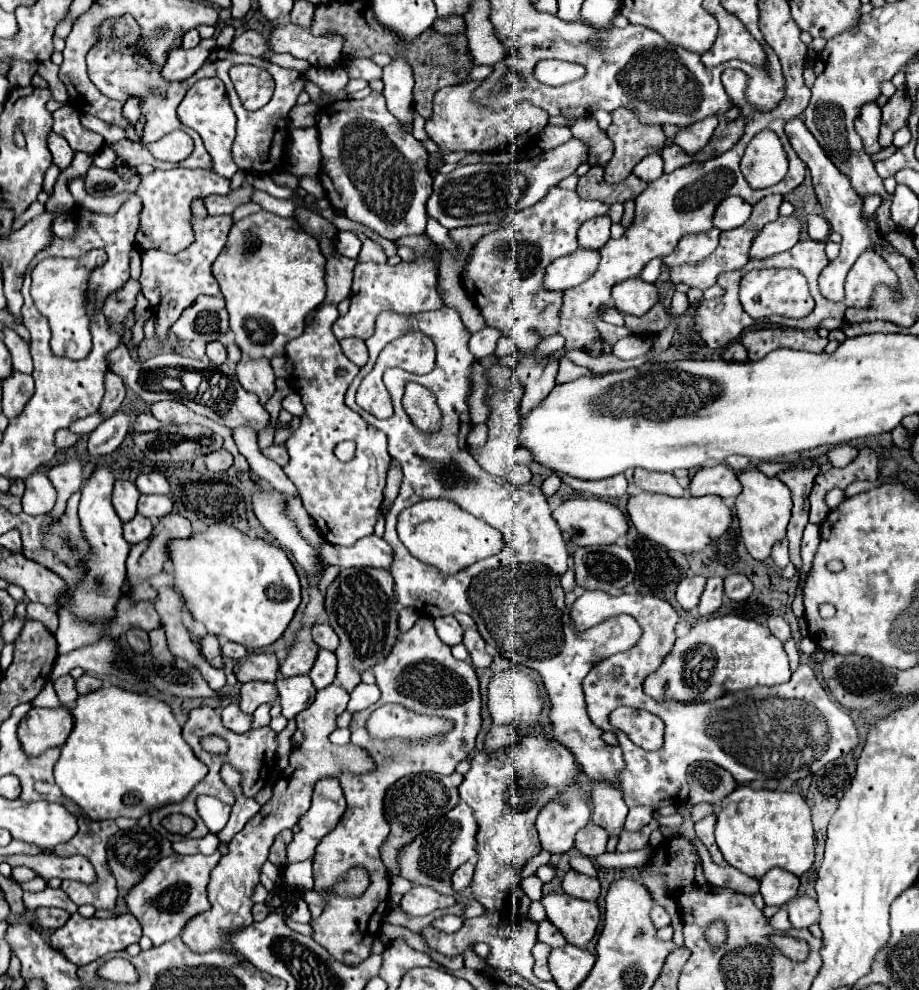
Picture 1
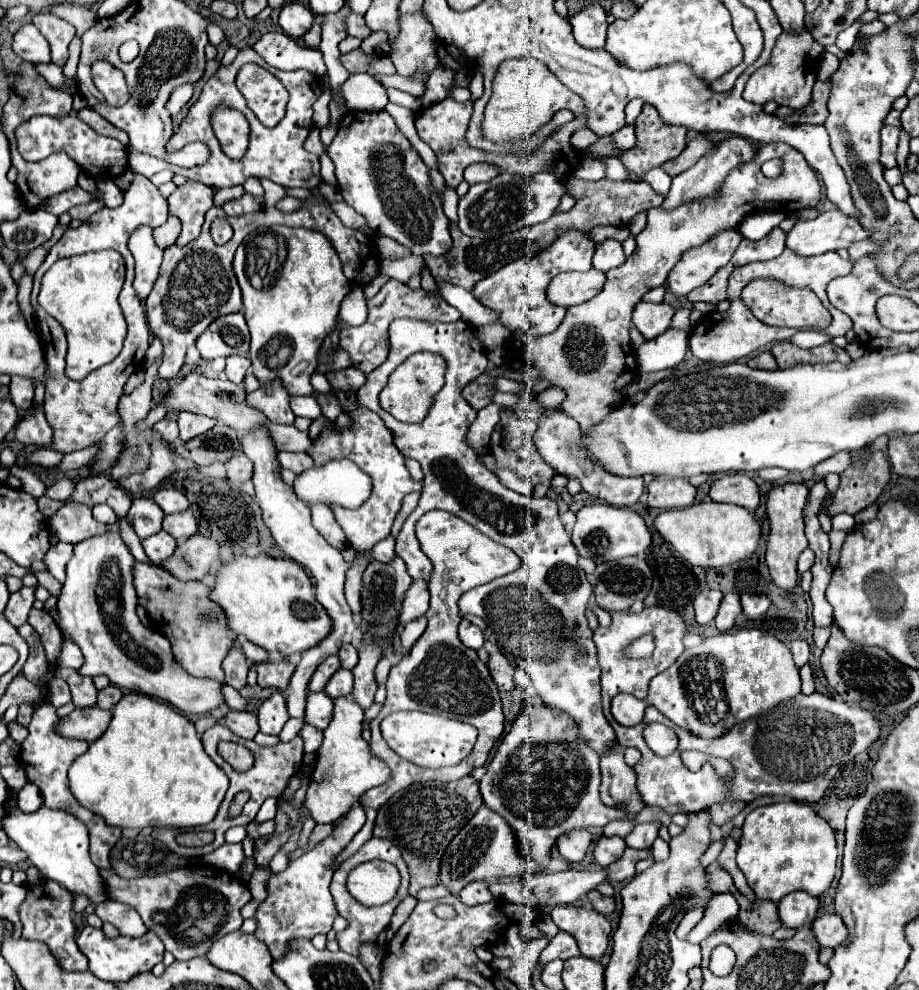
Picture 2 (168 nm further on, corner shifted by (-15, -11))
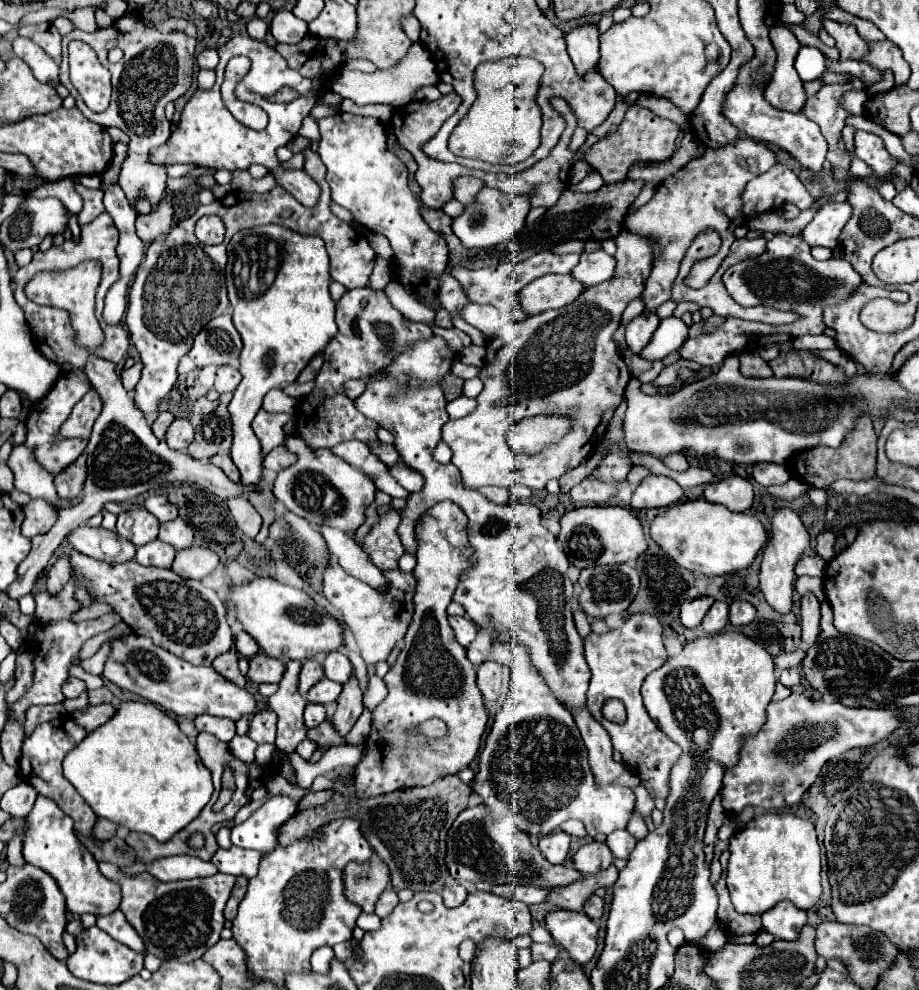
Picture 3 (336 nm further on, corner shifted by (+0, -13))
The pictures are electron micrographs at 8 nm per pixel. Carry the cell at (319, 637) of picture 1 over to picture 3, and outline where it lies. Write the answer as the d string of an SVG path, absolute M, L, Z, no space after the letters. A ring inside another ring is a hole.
M332 651L326 655L324 659L324 675L332 681L338 683L346 683L348 677L352 673L352 665L348 661L348 657L342 651Z

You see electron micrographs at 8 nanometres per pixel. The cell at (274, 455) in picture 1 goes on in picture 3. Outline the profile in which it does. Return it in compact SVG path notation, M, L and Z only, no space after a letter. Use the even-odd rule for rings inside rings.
M278 445L276 449L272 449L264 459L264 467L272 471L282 471L294 463L296 463L296 455L290 453L284 445Z

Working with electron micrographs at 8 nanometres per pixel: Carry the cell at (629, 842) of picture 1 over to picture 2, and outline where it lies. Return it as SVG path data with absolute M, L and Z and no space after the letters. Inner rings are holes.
M627 847L625 853L623 853L623 857L607 867L605 881L609 881L609 883L615 883L615 881L627 883L627 881L631 881L635 877L635 865L637 865L637 861L645 859L647 855L649 855L647 851L635 851L635 849Z

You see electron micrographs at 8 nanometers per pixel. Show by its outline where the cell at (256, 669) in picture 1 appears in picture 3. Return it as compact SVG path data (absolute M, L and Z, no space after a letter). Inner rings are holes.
M258 653L254 655L254 659L250 659L250 671L246 677L254 683L278 683L284 675L284 669L284 663L280 663L278 659Z

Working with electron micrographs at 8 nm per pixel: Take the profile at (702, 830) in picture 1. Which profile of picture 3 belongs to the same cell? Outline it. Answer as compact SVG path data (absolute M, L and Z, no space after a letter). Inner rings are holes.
M728 851L720 853L720 863L722 863L722 877L720 881L714 885L718 899L720 899L720 907L718 907L718 921L722 923L724 929L734 931L734 933L758 933L762 923L760 923L760 915L744 915L738 913L732 907L730 901L730 893L726 887L726 863L728 863Z

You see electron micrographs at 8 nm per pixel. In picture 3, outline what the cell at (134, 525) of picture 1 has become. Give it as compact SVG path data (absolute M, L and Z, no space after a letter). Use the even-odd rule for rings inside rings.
M154 539L152 543L146 543L146 545L138 547L134 559L140 565L168 569L172 565L172 561L174 561L174 555L176 555L176 549L174 547L170 547L168 543L160 541L160 539Z

